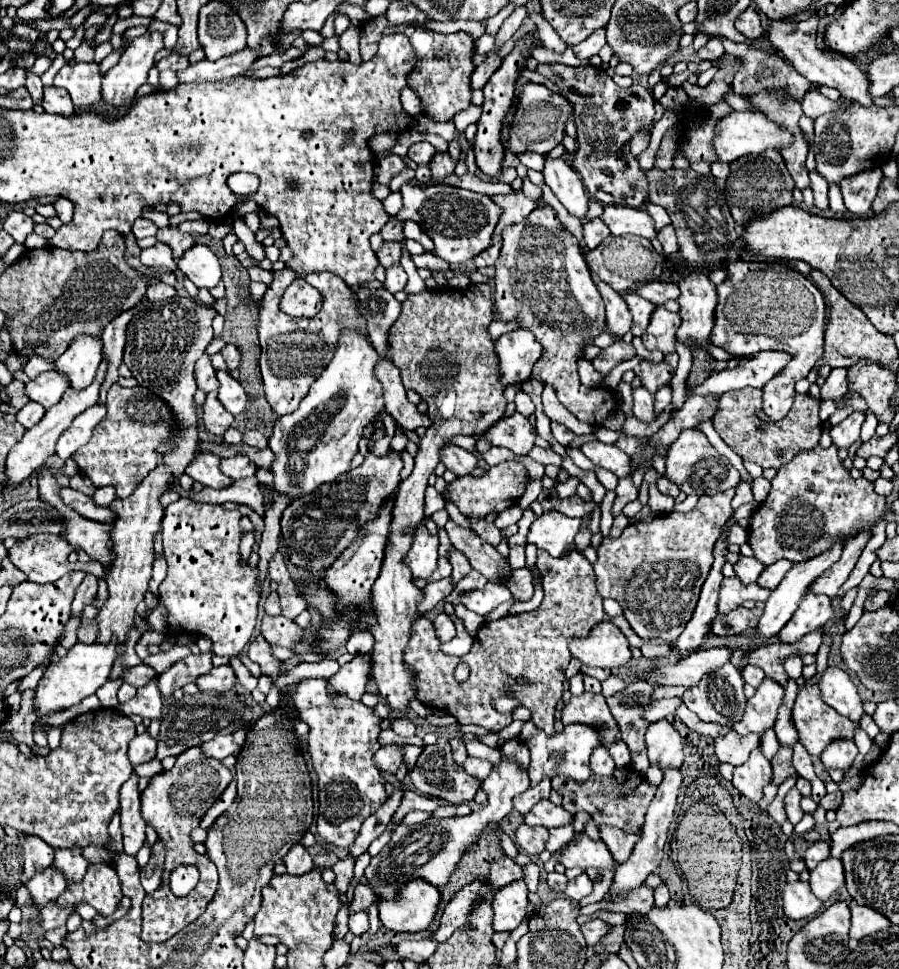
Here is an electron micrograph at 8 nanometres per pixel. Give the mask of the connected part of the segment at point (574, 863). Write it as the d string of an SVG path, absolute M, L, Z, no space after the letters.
M575 819L573 827L575 827L575 835L571 845L567 845L561 855L559 855L559 863L565 867L595 867L595 869L613 869L615 861L607 849L607 845L603 841L593 841L589 839L589 835L583 831L583 823L585 819Z

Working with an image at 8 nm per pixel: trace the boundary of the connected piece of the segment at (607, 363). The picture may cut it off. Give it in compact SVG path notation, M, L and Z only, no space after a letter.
M617 341L617 343L609 345L607 349L601 349L601 353L599 353L595 359L591 359L591 363L593 363L593 367L595 367L601 375L607 375L615 365L619 365L619 361L621 361L623 357L625 357L625 359L635 357L635 347Z

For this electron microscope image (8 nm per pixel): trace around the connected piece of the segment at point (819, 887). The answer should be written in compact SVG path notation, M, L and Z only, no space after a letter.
M827 857L825 861L821 861L813 871L809 871L809 875L809 887L821 901L827 901L837 889L845 885L843 863L835 857Z

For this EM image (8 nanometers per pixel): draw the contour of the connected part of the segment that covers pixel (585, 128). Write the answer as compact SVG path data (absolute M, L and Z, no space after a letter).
M559 63L537 65L537 73L553 77L561 91L573 103L573 121L577 127L577 151L573 167L579 171L587 193L607 203L641 207L649 195L649 183L645 181L645 171L639 167L637 157L631 155L631 139L641 129L651 129L655 117L655 99L643 85L631 85L629 89L619 87L603 69L593 65L565 67Z

